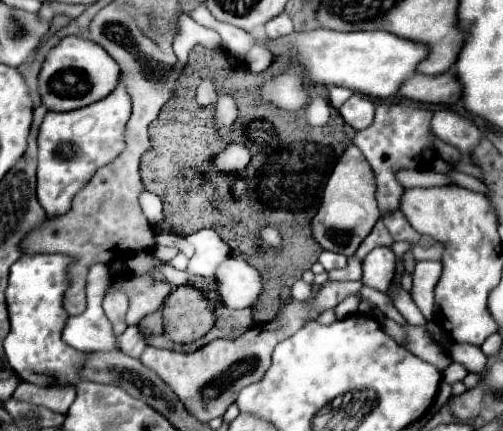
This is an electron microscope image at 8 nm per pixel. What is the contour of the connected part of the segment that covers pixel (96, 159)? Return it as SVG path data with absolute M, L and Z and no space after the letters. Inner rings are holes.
M119 82L115 94L73 112L49 112L37 138L37 200L49 218L63 216L71 210L73 196L85 186L97 168L111 164L125 150L125 126L131 118L131 102L125 84Z

